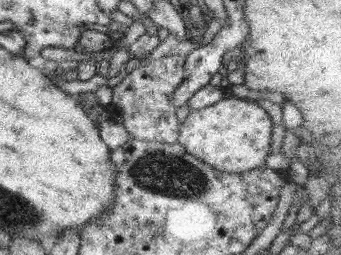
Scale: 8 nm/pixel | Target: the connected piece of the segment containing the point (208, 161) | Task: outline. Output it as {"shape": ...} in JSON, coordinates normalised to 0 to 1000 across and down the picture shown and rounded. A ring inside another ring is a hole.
{"shape":[[[686,373],[598,427],[563,427],[525,498],[519,557],[545,600],[639,671],[716,678],[762,655],[795,604],[798,502],[801,475],[751,396]]]}

